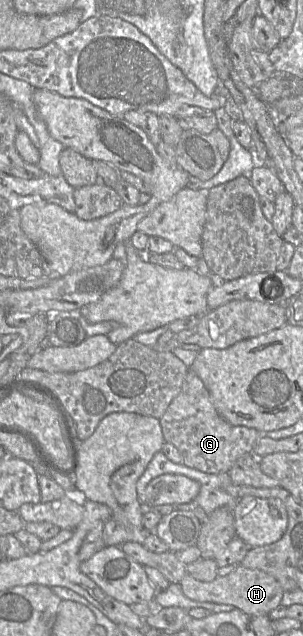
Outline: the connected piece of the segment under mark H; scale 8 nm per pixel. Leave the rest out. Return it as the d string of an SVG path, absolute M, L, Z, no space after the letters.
M238 565L229 575L218 576L212 582L198 581L187 573L179 585L184 595L193 601L232 605L249 617L269 615L273 609L281 605L284 593L282 586L274 577L241 565Z

